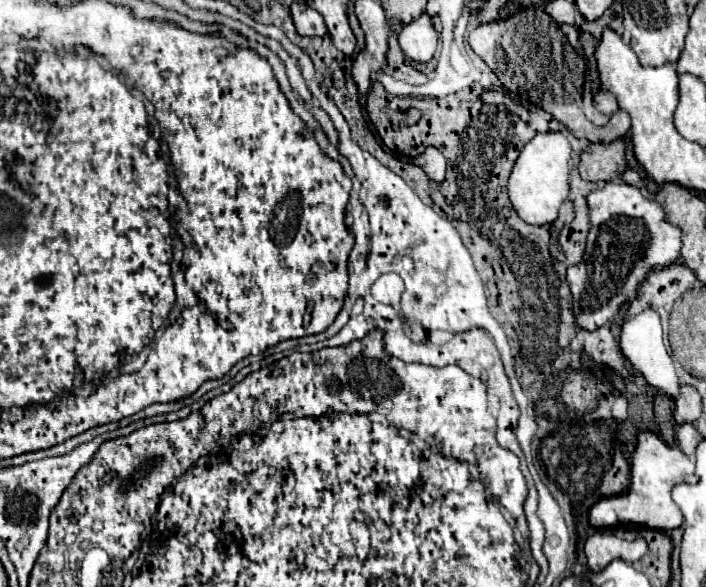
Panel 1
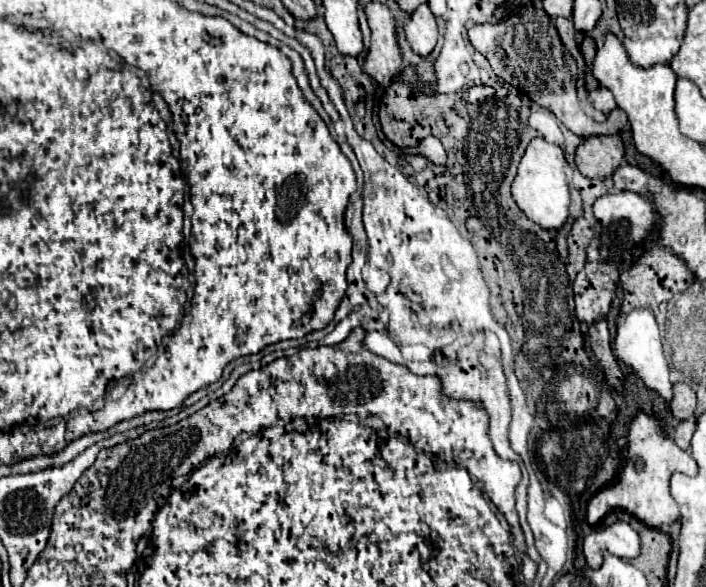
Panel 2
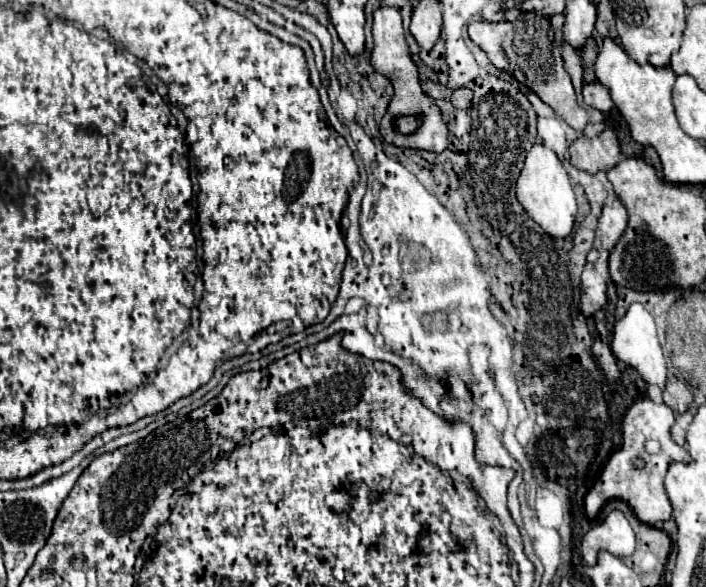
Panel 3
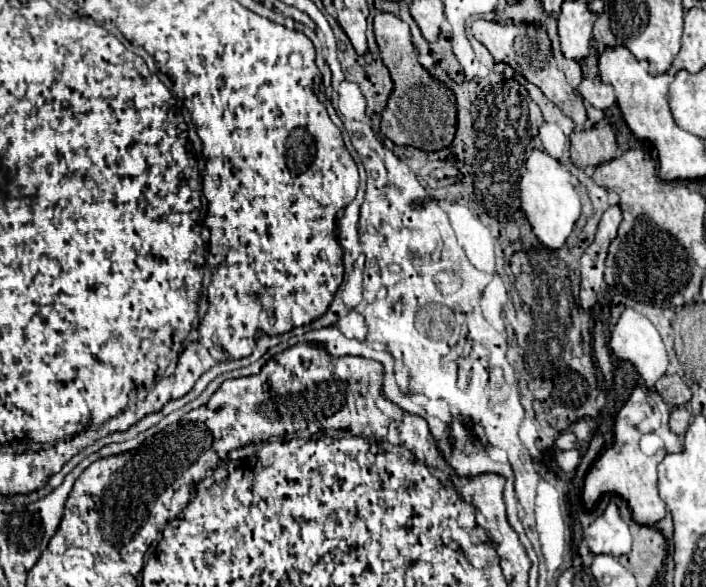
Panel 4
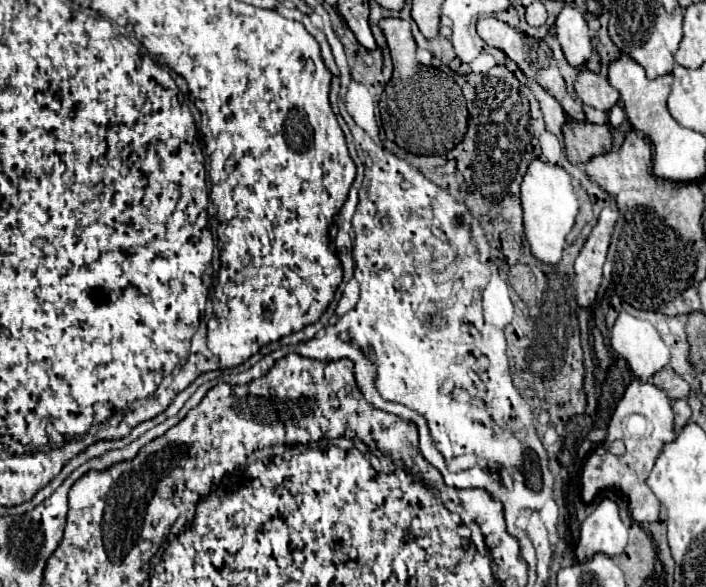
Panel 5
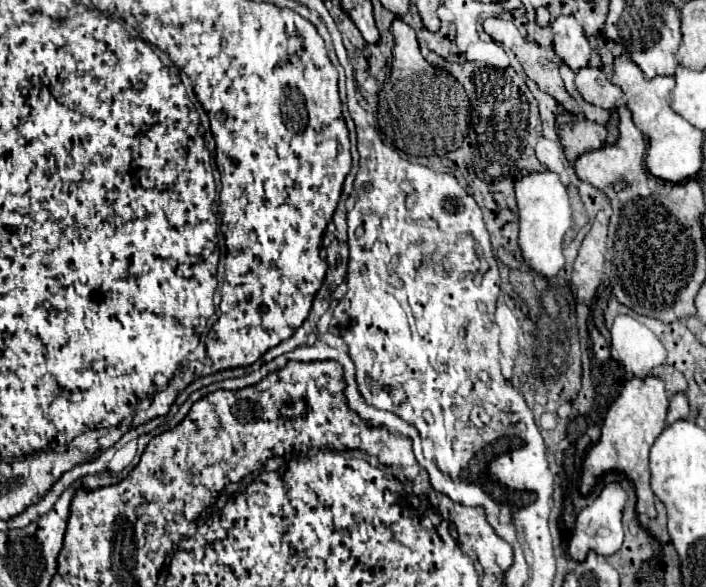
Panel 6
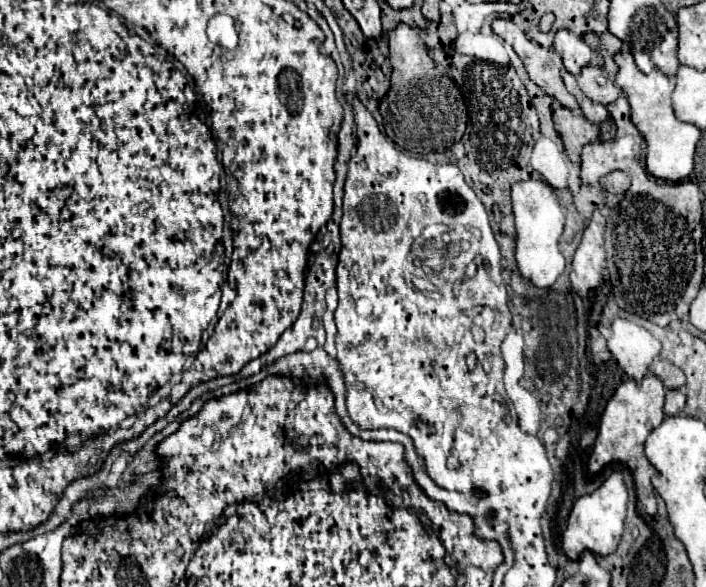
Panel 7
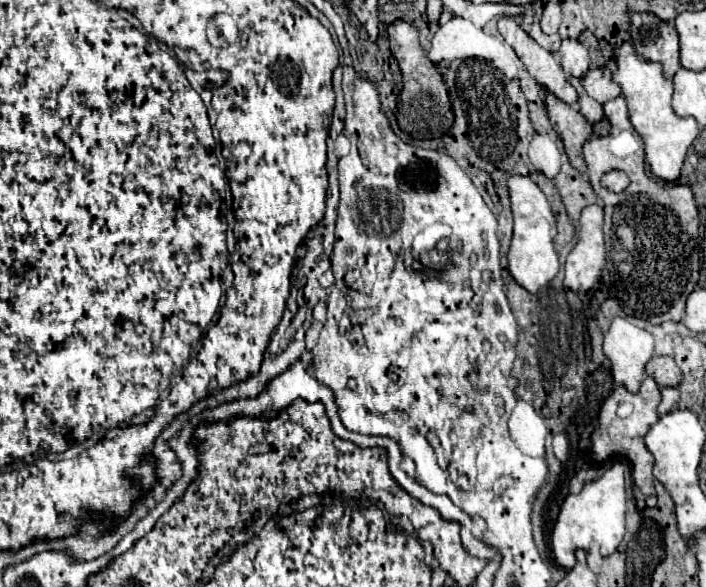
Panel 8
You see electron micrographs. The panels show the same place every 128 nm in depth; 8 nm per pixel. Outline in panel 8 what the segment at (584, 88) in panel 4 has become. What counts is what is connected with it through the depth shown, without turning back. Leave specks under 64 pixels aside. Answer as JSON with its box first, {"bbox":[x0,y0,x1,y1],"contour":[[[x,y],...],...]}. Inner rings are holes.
{"bbox":[582,68,620,104],"contour":[[[590,68],[586,76],[582,78],[582,84],[590,98],[594,98],[600,104],[606,104],[608,100],[614,100],[620,96],[618,84],[612,82],[612,70],[610,68]]]}

